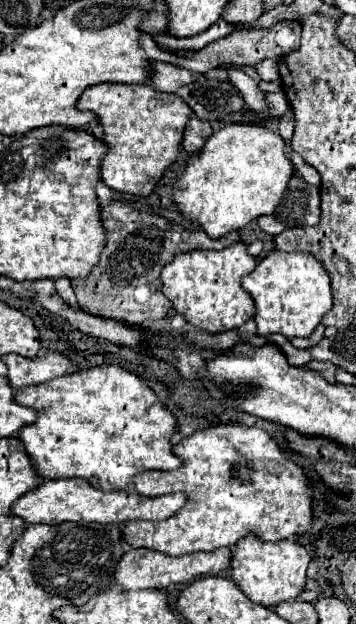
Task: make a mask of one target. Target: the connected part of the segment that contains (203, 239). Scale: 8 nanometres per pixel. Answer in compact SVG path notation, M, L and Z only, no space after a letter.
M198 228L198 232L192 232L192 248L204 248L204 250L222 250L234 242L240 240L240 234L228 234L222 238L212 240L202 228Z

